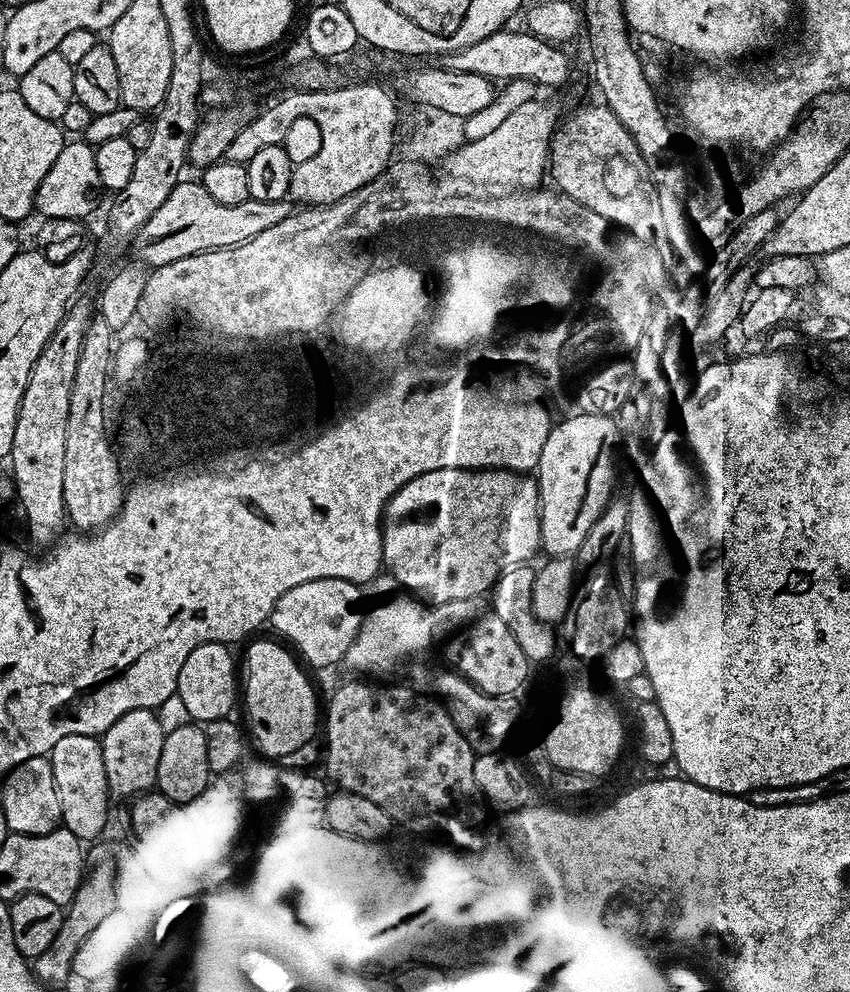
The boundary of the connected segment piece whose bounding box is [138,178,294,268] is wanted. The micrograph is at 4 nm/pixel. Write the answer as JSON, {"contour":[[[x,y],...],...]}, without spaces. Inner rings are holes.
{"contour":[[[184,178],[174,186],[174,190],[170,190],[170,198],[166,198],[166,202],[162,202],[162,206],[158,206],[154,214],[150,214],[150,218],[138,233],[138,240],[148,244],[144,248],[144,256],[149,260],[149,265],[156,268],[199,252],[237,247],[270,226],[282,222],[293,211],[293,205],[287,199],[258,202],[249,198],[246,202],[226,206],[218,202],[218,198],[210,198],[203,183],[196,181],[195,184],[194,181]]]}

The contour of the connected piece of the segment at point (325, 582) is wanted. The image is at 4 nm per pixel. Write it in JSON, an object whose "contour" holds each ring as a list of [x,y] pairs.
{"contour":[[[318,578],[314,582],[302,582],[298,586],[294,586],[294,590],[286,590],[286,594],[282,594],[282,598],[278,598],[270,617],[270,628],[277,632],[277,634],[275,633],[277,637],[285,636],[285,638],[280,638],[287,641],[305,661],[308,659],[316,668],[328,668],[331,664],[338,663],[339,660],[341,663],[347,657],[348,650],[360,629],[362,619],[360,592],[362,592],[361,585],[355,584],[353,580],[343,580],[342,578]]]}

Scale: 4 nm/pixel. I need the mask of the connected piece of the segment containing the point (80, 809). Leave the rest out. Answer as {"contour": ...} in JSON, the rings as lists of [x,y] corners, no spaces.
{"contour":[[[70,734],[54,745],[50,759],[63,827],[68,828],[70,834],[74,834],[82,842],[98,839],[108,824],[108,800],[110,801],[101,741],[86,734]]]}

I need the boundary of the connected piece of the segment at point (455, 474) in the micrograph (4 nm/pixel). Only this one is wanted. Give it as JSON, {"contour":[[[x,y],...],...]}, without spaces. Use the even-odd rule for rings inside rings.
{"contour":[[[506,468],[434,470],[406,482],[388,499],[382,531],[383,563],[404,587],[401,589],[415,594],[421,601],[432,600],[433,605],[471,596],[480,598],[507,568],[529,563],[531,556],[541,551],[540,490],[531,475]]]}

